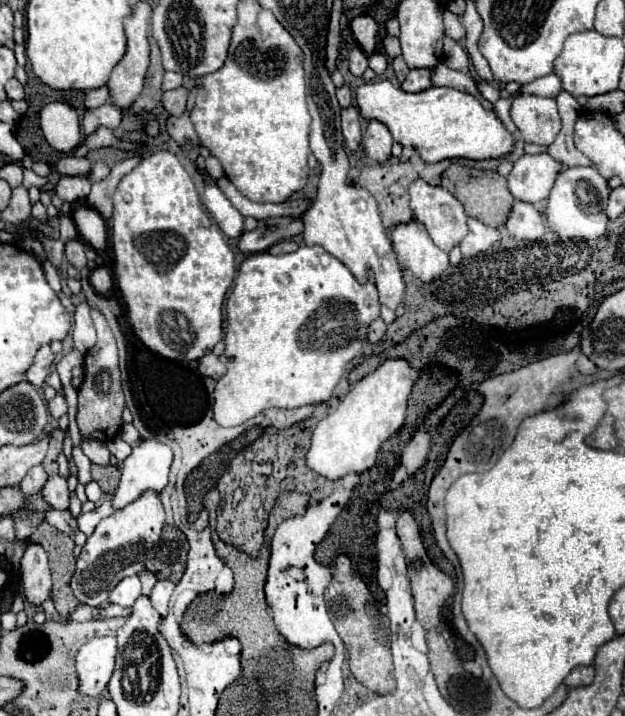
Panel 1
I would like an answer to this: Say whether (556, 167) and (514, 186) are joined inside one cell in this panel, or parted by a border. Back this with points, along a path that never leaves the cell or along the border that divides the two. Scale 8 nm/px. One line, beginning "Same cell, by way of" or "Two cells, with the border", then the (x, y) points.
Same cell, by way of (539, 183)

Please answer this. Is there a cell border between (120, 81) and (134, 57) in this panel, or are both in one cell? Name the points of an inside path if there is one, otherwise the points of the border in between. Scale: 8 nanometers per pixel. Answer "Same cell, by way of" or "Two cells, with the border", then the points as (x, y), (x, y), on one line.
Same cell, by way of (130, 71)

